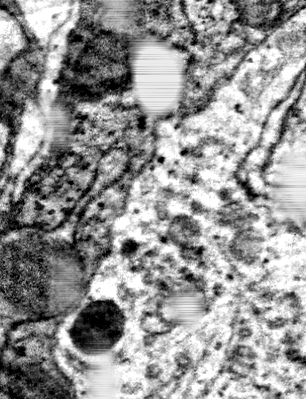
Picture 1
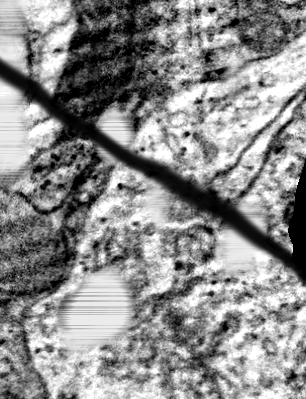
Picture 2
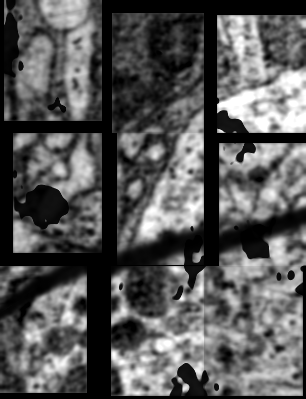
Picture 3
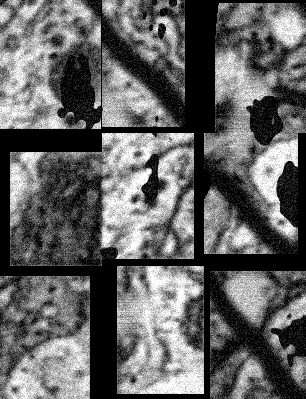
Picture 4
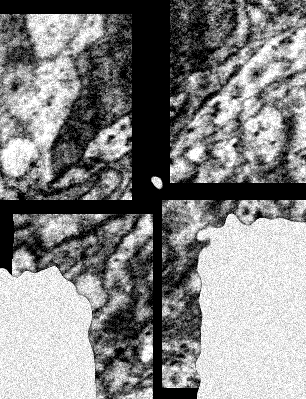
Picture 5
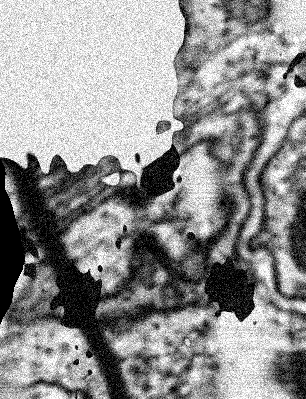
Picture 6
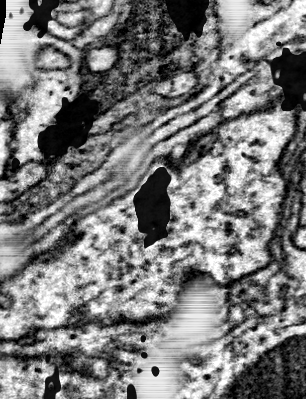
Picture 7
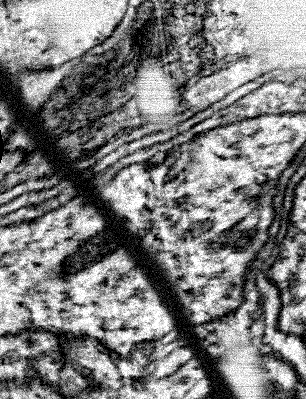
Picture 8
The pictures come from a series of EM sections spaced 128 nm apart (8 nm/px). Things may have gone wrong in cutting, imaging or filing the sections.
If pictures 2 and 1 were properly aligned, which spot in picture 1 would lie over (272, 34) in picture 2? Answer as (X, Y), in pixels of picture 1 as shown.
(267, 15)

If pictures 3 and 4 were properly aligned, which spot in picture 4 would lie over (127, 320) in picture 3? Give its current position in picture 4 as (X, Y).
(50, 104)

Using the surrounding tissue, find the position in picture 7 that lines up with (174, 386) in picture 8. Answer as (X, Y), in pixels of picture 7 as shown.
(192, 386)

